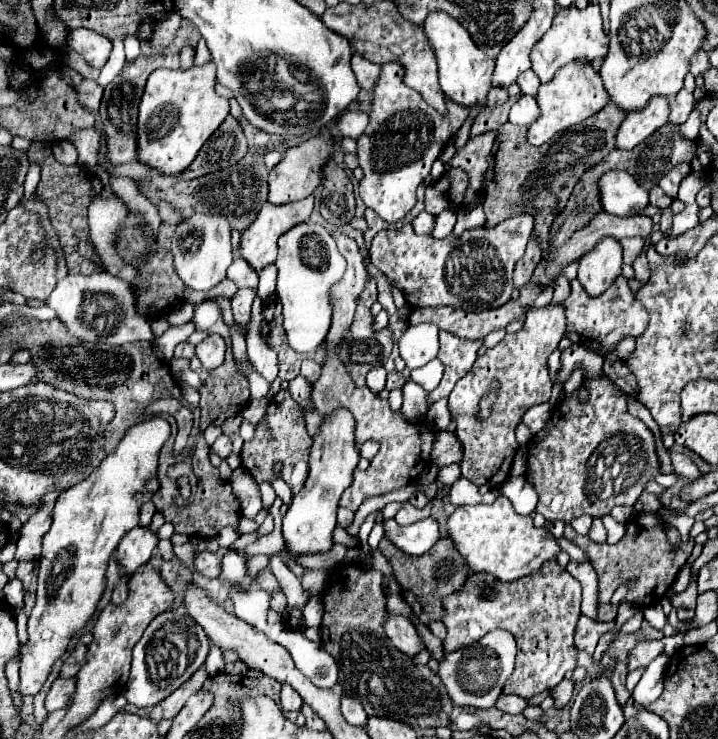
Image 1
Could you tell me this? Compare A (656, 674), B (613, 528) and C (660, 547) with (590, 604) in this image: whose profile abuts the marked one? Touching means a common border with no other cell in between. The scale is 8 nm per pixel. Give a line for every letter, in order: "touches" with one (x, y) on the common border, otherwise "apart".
A: apart
B: apart
C: touches (597, 588)

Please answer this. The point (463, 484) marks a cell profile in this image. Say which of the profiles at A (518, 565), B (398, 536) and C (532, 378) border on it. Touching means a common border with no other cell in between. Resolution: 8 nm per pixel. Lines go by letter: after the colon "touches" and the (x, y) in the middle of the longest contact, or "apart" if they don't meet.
A: touches (478, 503)
B: apart
C: touches (469, 479)

